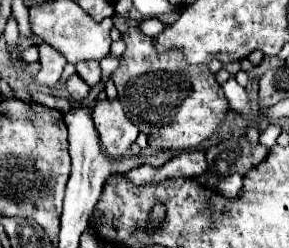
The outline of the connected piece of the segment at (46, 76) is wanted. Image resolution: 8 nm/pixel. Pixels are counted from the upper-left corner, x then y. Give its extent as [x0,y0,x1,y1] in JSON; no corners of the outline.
[35,43,67,89]

